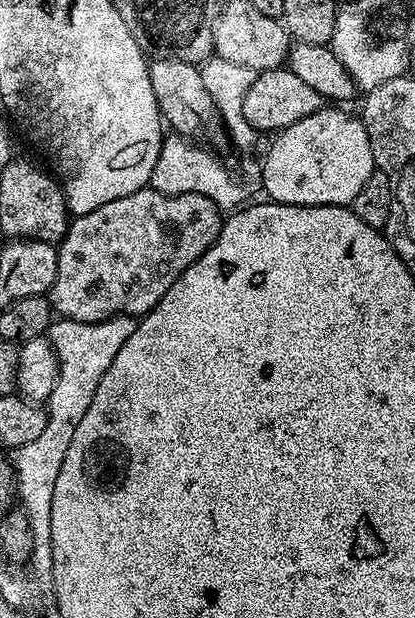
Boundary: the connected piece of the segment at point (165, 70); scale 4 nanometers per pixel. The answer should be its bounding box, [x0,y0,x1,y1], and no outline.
[149,58,226,147]

